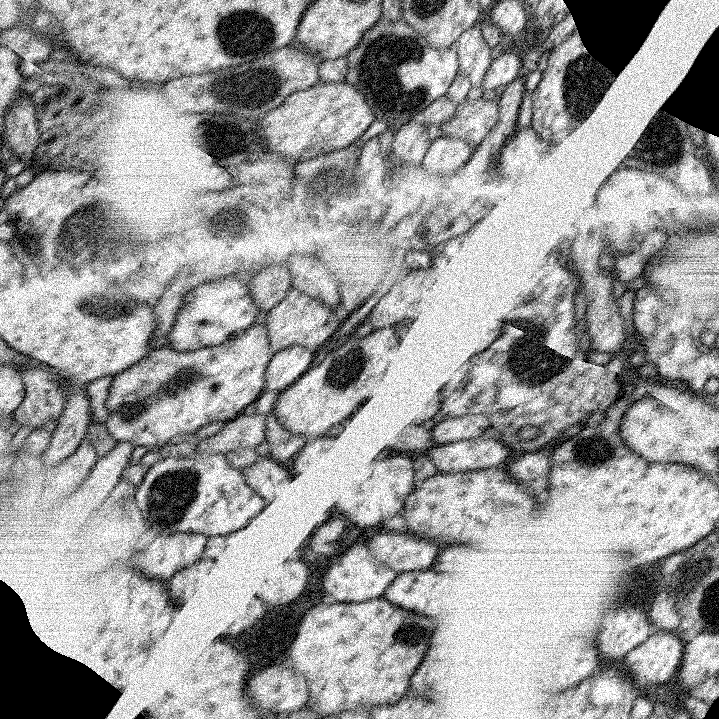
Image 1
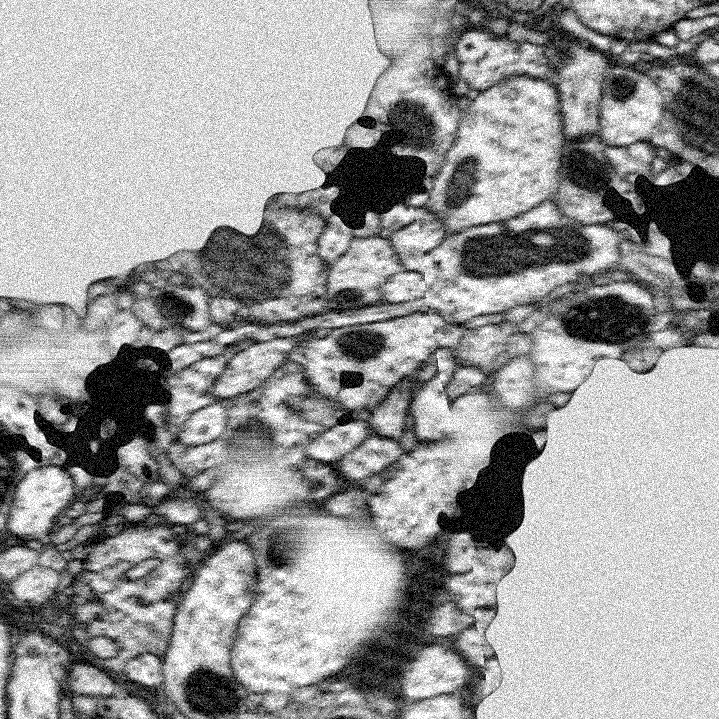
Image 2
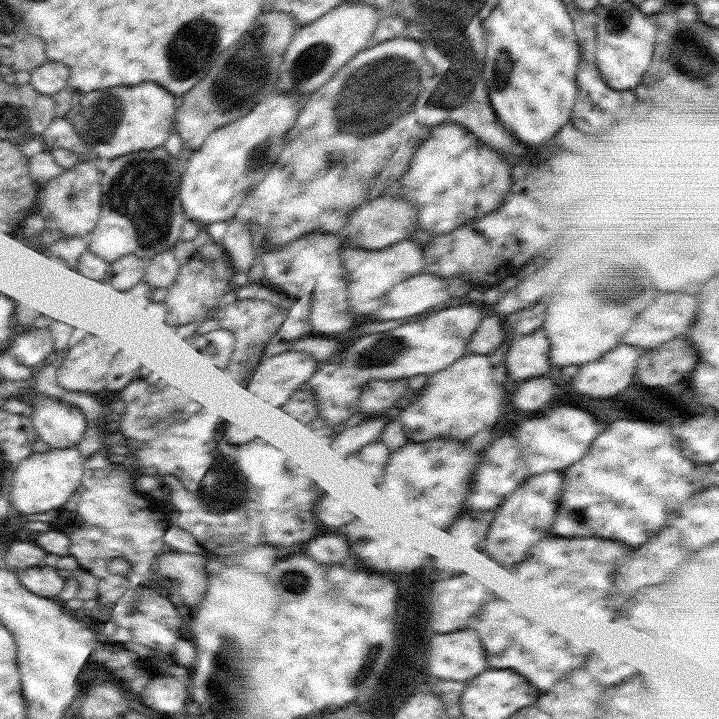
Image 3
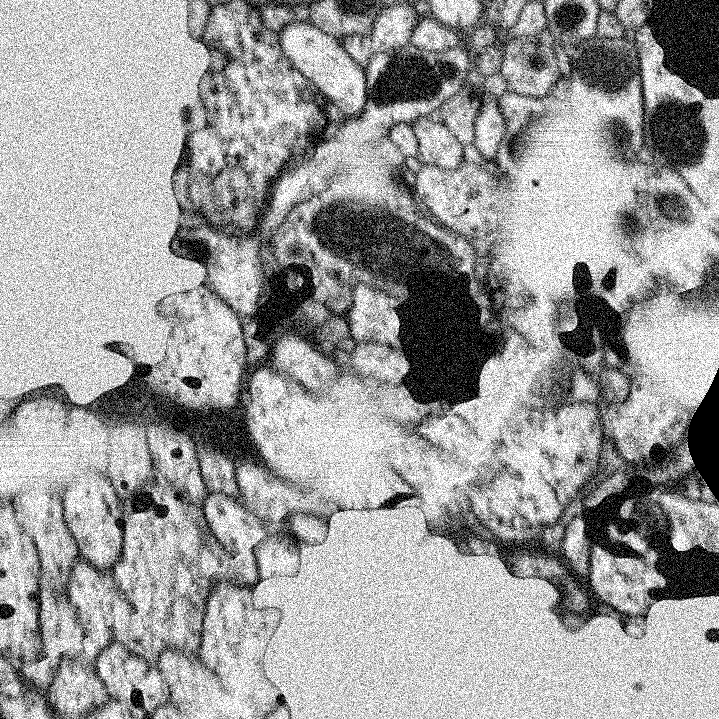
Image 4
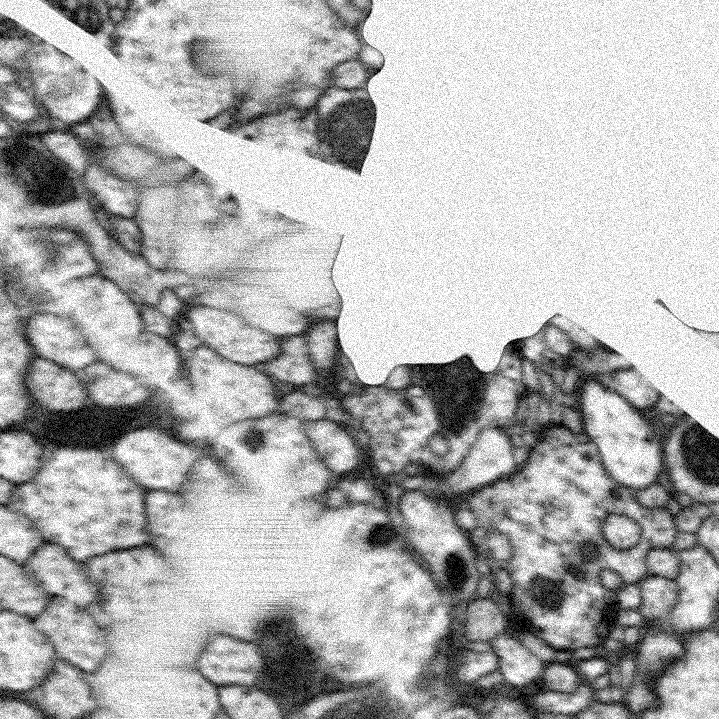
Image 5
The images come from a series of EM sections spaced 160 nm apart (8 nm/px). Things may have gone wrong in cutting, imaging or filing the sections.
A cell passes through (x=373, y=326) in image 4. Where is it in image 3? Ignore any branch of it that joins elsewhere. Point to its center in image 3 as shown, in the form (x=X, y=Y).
(x=272, y=381)

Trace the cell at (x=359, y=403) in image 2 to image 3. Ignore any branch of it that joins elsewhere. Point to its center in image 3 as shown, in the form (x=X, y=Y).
(x=430, y=345)

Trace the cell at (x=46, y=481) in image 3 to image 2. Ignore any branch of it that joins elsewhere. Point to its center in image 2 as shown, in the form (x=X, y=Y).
(x=44, y=493)

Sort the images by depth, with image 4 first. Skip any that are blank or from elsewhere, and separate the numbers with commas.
4, 5, 3, 1, 2

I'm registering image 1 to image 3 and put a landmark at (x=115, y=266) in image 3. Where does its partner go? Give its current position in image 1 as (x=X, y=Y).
(x=437, y=87)

